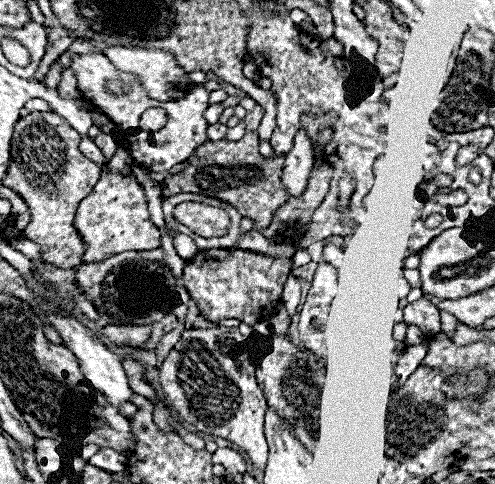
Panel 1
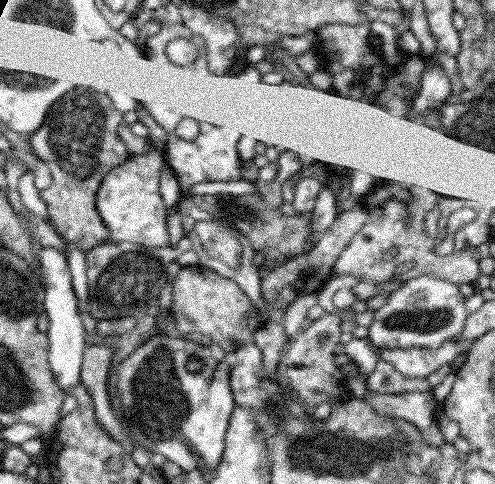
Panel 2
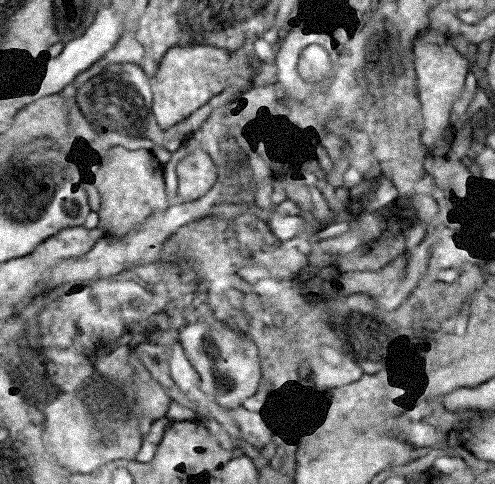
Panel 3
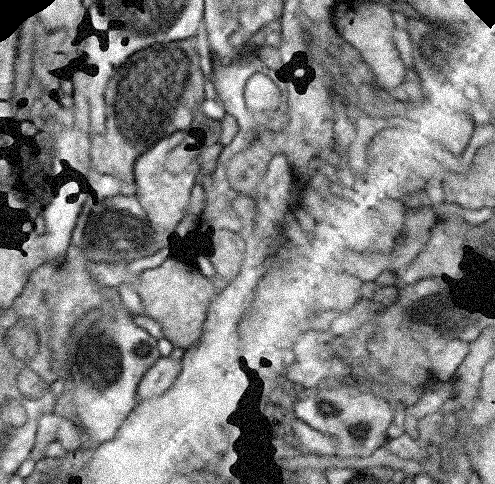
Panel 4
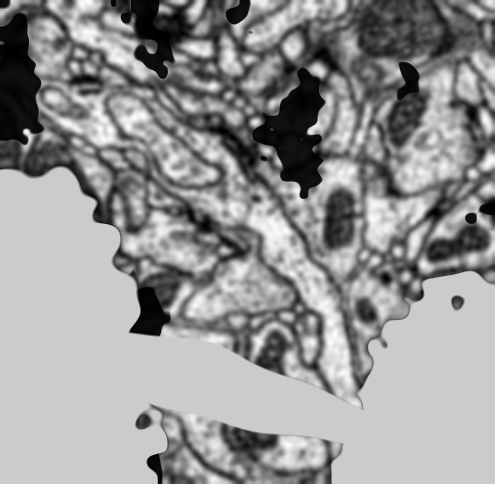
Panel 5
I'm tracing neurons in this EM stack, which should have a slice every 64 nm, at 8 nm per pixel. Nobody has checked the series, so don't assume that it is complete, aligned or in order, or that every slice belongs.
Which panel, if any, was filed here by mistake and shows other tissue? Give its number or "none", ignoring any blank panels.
none

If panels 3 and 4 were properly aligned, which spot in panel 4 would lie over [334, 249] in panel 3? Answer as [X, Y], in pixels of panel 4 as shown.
[376, 255]

